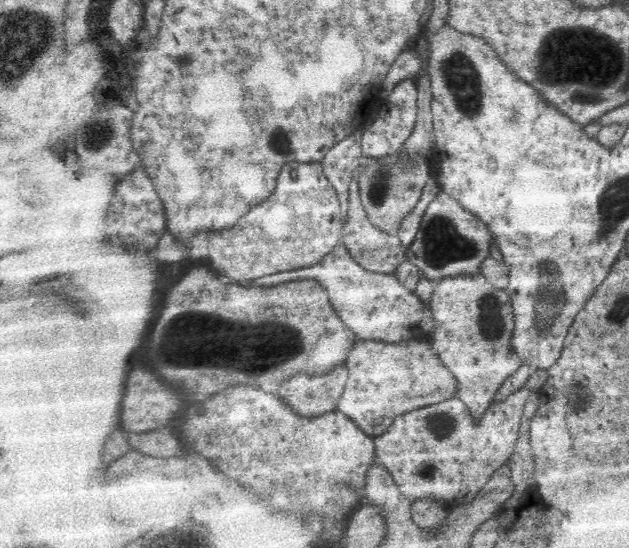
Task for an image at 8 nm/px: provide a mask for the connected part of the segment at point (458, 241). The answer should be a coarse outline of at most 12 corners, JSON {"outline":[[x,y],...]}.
{"outline":[[440,190],[407,259],[435,282],[476,275],[493,239]]}

